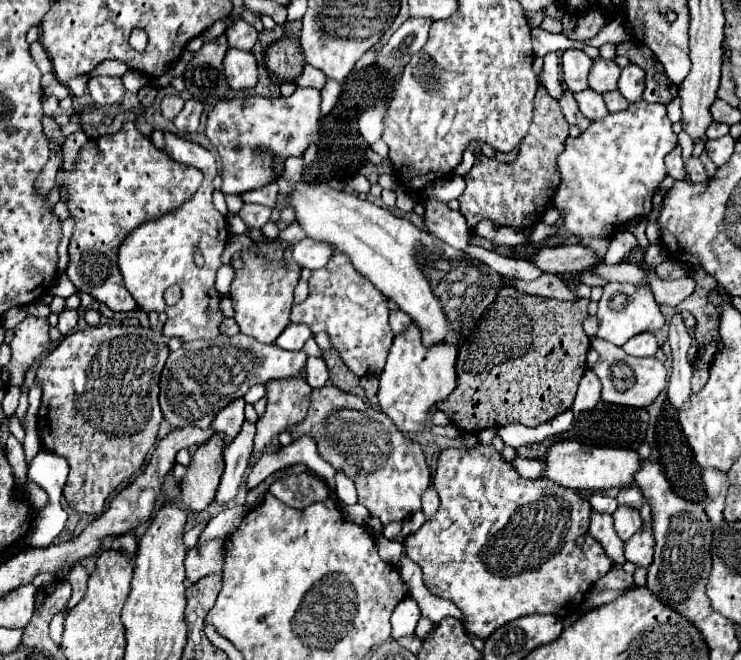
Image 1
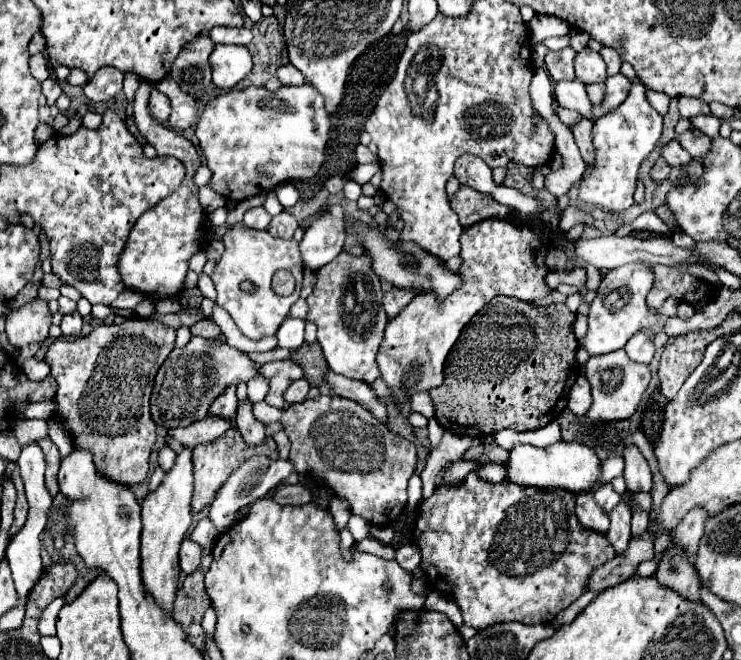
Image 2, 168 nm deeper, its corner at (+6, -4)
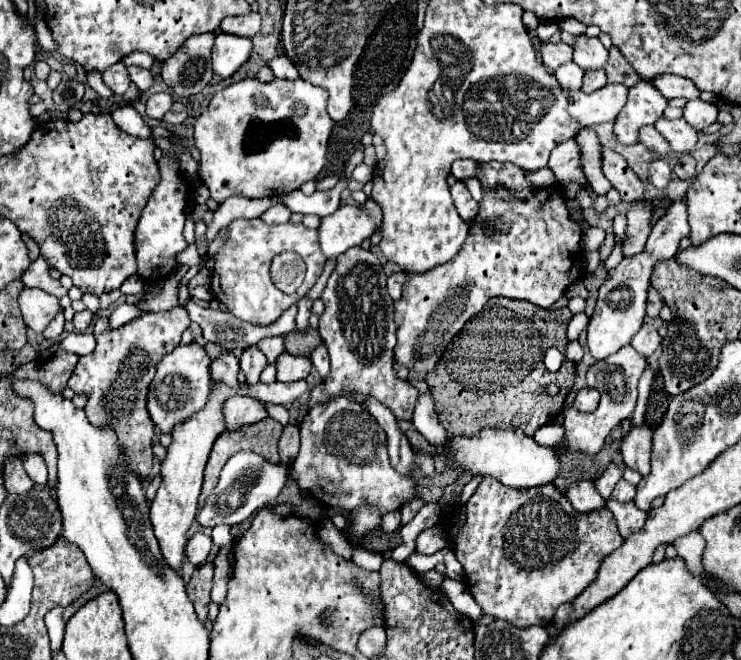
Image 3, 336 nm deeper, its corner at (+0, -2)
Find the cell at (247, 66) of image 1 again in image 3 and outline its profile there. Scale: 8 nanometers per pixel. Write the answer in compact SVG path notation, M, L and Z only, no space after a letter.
M216 35L212 47L212 67L222 79L232 77L252 55L252 41L236 35Z

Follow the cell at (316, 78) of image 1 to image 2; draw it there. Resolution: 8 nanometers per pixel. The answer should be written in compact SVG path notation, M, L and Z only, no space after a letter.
M282 65L276 71L276 75L278 75L278 79L280 79L282 85L304 85L306 83L306 79L302 77L302 73L296 67L292 67L292 65Z

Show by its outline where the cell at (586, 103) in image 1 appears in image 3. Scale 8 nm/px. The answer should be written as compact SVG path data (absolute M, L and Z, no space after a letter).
M574 61L566 63L566 67L560 67L554 75L556 75L562 89L568 89L568 91L580 91L582 89L584 71Z

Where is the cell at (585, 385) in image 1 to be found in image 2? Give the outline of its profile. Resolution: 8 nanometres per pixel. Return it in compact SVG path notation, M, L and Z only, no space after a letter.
M578 377L568 395L568 409L574 415L584 415L590 409L590 405L592 405L592 393L590 393L588 379Z

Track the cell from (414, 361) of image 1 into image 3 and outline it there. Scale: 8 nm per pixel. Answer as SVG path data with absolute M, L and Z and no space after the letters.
M484 163L478 179L484 187L504 185L518 193L514 201L502 201L492 195L484 195L480 203L480 213L470 225L468 239L458 253L458 259L444 263L442 267L430 269L426 275L408 275L410 283L406 283L406 291L402 299L394 303L394 323L396 323L396 337L398 343L394 347L394 361L410 369L414 377L424 379L430 371L436 369L438 359L442 357L446 345L452 341L458 331L462 331L464 323L478 315L484 309L486 301L492 297L512 297L512 299L526 299L538 307L548 309L554 301L558 301L570 283L582 277L582 249L580 249L580 235L582 229L574 223L568 215L566 201L562 197L560 185L554 187L534 187L524 179L524 171L506 165L506 163Z

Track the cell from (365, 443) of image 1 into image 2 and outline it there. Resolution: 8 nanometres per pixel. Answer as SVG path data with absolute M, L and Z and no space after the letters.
M326 395L326 397L314 397L296 405L290 405L288 409L276 409L276 407L268 407L264 401L254 403L254 415L262 421L262 423L274 423L280 421L284 425L286 435L292 441L292 449L290 449L290 461L294 465L296 473L310 473L318 483L326 485L328 489L332 489L332 493L336 497L342 497L348 501L350 511L362 519L366 519L368 523L374 525L384 525L388 521L392 521L396 515L400 515L400 511L406 505L406 487L408 487L408 479L412 477L414 469L416 469L416 447L406 441L404 437L390 433L390 429L380 423L378 419L374 419L366 409L362 409L358 403L342 399L342 397L334 397L334 395Z

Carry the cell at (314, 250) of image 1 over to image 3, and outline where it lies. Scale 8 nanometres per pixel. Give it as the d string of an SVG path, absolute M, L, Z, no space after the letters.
M368 199L360 209L352 205L338 207L332 215L320 219L318 241L326 259L334 259L354 245L360 245L382 223L380 205Z

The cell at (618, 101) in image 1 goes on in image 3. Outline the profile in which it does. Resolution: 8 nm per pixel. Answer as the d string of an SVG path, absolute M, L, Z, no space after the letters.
M586 71L582 91L592 93L592 91L598 91L600 87L604 87L604 85L606 85L606 73L604 71Z

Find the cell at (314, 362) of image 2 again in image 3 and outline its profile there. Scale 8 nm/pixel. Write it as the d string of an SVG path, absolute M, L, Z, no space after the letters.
M308 327L306 333L290 331L288 335L284 335L284 341L286 341L286 351L290 355L300 355L300 357L310 357L310 353L322 343L318 331L312 327Z

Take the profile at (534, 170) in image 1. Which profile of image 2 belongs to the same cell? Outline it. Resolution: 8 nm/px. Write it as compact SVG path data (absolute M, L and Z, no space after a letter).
M460 185L460 189L452 195L450 205L452 205L454 213L460 217L462 227L470 227L470 225L480 223L490 217L504 219L510 213L510 209L506 205L500 205L494 199L490 199L466 185Z

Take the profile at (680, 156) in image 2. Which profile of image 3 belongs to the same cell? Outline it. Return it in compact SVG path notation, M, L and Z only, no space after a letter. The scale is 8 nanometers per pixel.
M644 127L644 131L642 131L642 143L644 143L650 151L658 153L660 157L666 157L668 153L672 153L670 143L668 143L654 127Z

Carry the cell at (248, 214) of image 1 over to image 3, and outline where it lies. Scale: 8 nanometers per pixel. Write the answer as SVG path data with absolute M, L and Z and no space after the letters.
M274 205L274 207L270 207L268 211L264 211L264 213L260 215L260 219L262 219L266 225L282 225L282 223L286 223L286 221L290 219L290 215L292 215L292 211L290 211L286 205Z

